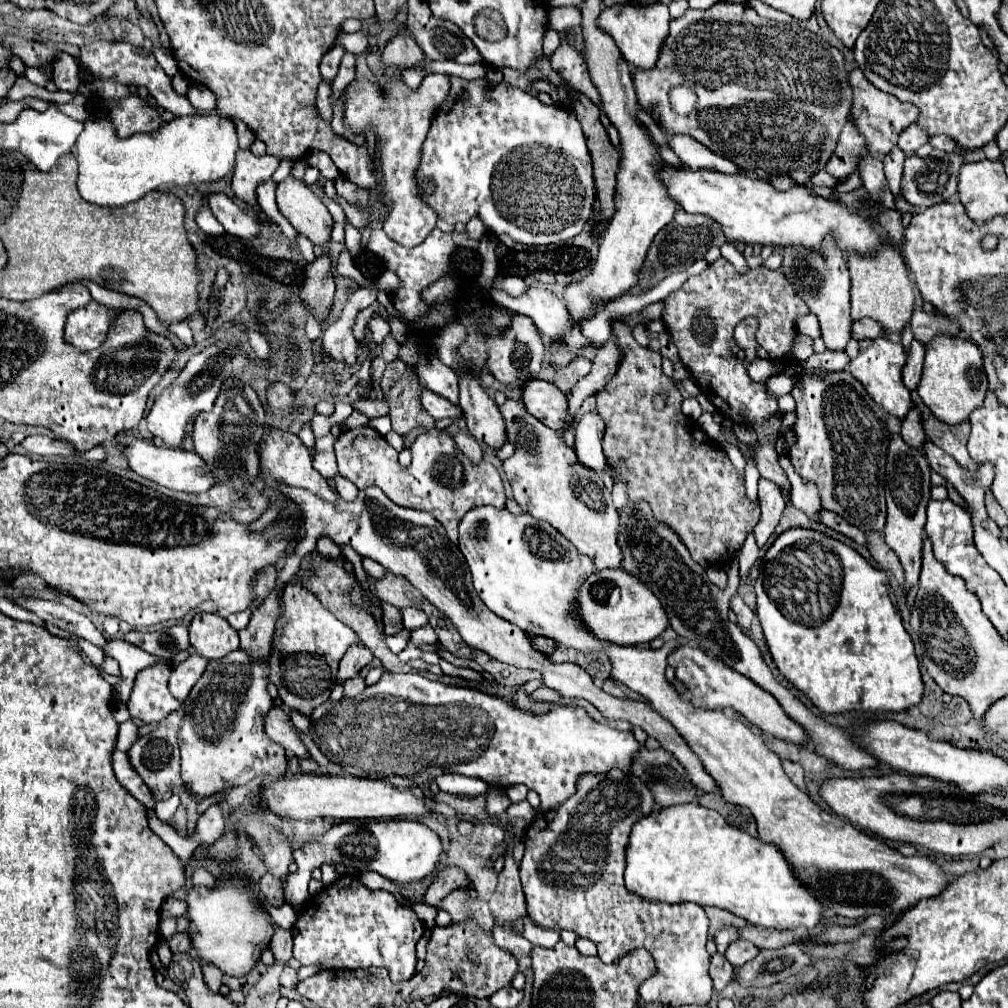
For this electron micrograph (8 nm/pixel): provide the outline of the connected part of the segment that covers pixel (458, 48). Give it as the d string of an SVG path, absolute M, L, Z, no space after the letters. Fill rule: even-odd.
M408 11L406 25L430 61L480 61L478 49L466 35L462 35L462 29L456 23L438 19L430 11Z

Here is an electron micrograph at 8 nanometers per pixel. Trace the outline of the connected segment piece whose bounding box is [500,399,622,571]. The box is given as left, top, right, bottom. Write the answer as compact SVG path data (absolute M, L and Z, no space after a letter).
M508 399L500 405L500 413L506 423L506 441L516 445L514 455L502 463L516 503L524 513L556 527L580 553L590 555L598 571L620 567L622 553L616 543L618 511L602 483L602 473L582 467L574 449L564 443L566 429L550 431L550 427L544 427L544 423L526 411L522 401Z

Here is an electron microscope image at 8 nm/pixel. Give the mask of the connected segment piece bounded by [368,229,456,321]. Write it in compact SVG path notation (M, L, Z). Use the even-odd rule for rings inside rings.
M374 229L372 231L372 237L368 241L368 249L372 253L380 255L386 261L386 267L390 271L394 271L400 277L400 281L402 281L400 289L394 295L394 307L396 307L396 311L400 311L404 315L406 321L412 321L412 319L416 319L416 317L420 317L420 315L426 313L428 307L420 301L420 293L430 283L434 283L442 275L447 275L451 272L452 266L450 259L455 248L456 246L454 241L452 241L452 237L448 233L442 233L440 229L434 229L424 239L424 243L420 243L416 247L402 247L400 243L392 241L382 229Z

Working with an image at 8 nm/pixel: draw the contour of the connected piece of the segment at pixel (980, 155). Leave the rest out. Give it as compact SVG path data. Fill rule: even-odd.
M932 149L928 157L916 157L916 155L906 157L904 173L902 173L902 195L908 203L912 203L918 209L926 209L934 203L948 201L958 189L958 171L962 169L962 165L982 161L982 159L986 159L982 149L974 149L966 153L954 153L954 151L946 153L940 149Z

